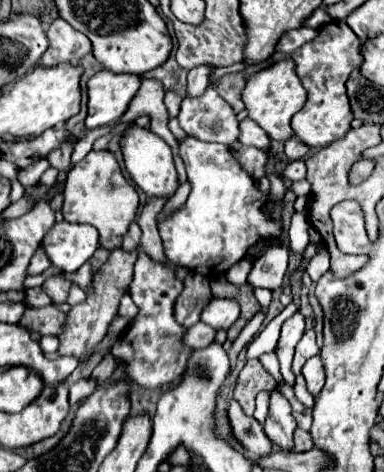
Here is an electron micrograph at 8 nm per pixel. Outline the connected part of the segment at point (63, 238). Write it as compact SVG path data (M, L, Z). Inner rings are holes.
M57 222L41 240L41 248L45 250L51 266L61 268L65 272L75 272L81 264L85 264L99 246L99 232L89 224L71 224Z

